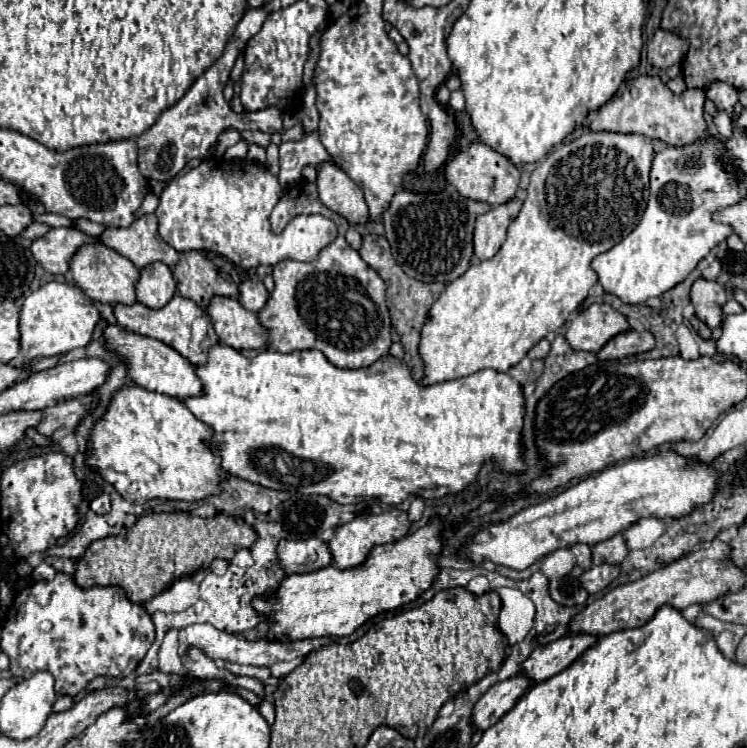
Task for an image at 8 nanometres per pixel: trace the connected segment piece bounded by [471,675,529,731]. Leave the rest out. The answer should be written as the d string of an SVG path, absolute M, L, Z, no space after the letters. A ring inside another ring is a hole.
M515 675L507 681L493 685L473 707L473 729L485 731L495 725L515 703L517 699L529 689L529 681L523 675Z

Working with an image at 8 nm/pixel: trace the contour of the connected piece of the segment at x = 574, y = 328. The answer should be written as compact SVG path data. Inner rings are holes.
M593 303L589 309L575 315L565 339L575 351L599 353L611 337L631 331L631 325L623 313L613 309L609 303Z

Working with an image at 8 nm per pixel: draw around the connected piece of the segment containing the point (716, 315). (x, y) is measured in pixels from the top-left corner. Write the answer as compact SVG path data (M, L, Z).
M697 279L691 287L691 303L695 307L697 317L709 327L717 329L723 323L723 305L727 303L727 293L725 287L707 281L707 279Z

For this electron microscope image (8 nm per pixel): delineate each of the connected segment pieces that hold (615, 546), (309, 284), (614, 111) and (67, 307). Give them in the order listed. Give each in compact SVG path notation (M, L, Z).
M617 533L615 537L597 543L597 545L591 549L591 553L593 553L593 565L601 565L601 563L619 565L619 563L627 557L629 549L627 549L627 545L625 545L623 535Z
M301 181L283 189L281 199L271 213L271 229L283 229L301 213L329 217L335 221L339 235L329 247L321 249L319 257L311 263L285 259L273 267L275 289L267 305L259 311L259 321L269 329L269 349L279 353L317 349L335 367L369 367L389 355L391 347L391 319L385 305L385 283L359 257L359 253L347 245L345 231L349 229L349 223L319 201L315 183Z
M639 75L627 81L623 93L617 93L603 107L589 111L583 125L589 131L641 133L649 139L661 139L667 145L687 145L709 135L703 119L703 101L705 93L701 89L687 89L681 95L675 95L661 77Z
M51 281L37 291L33 291L21 307L19 329L21 329L21 353L25 359L63 355L77 347L87 347L95 325L99 321L99 311L93 301L75 283Z

